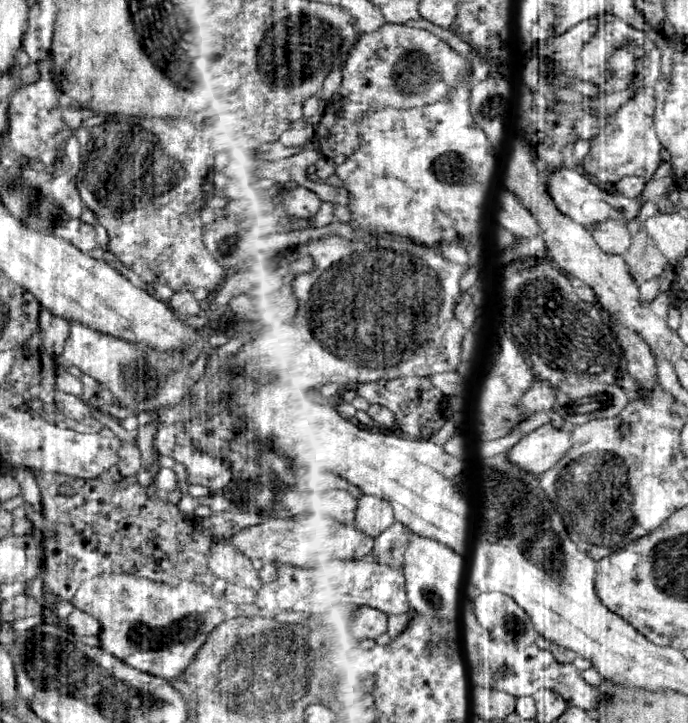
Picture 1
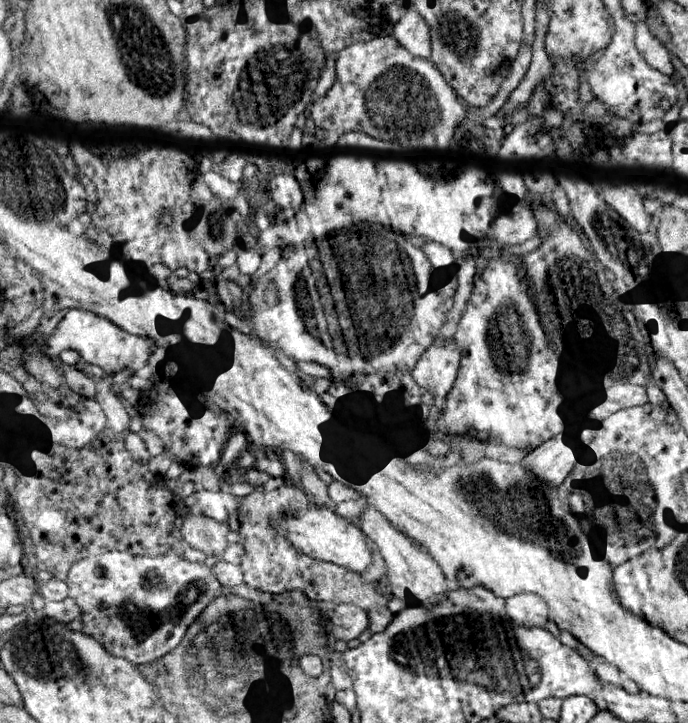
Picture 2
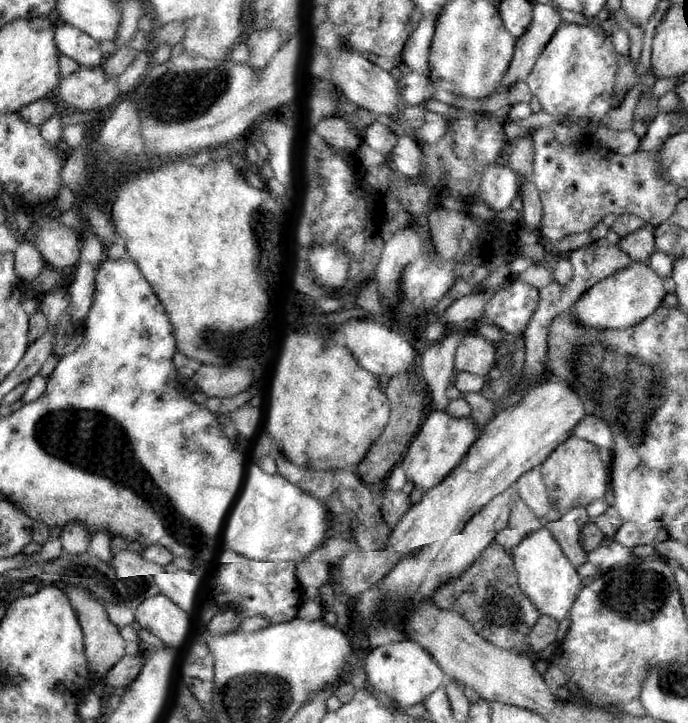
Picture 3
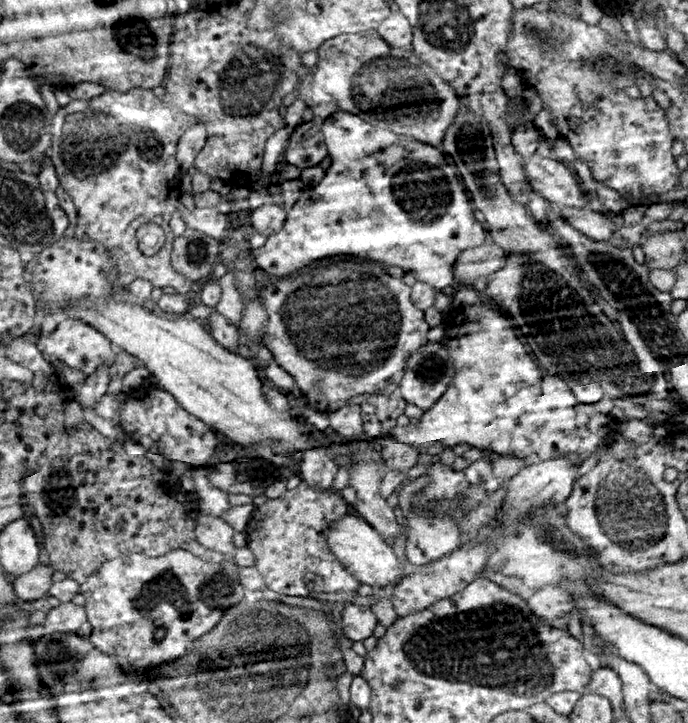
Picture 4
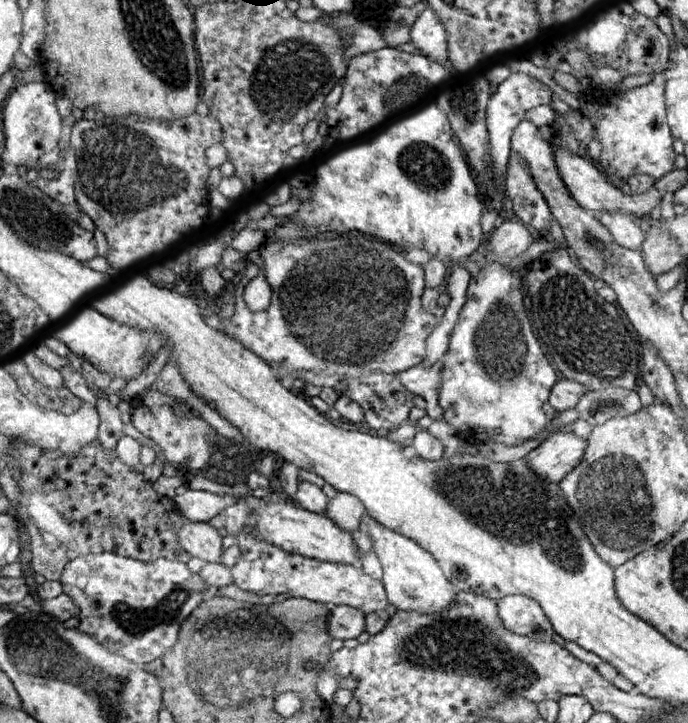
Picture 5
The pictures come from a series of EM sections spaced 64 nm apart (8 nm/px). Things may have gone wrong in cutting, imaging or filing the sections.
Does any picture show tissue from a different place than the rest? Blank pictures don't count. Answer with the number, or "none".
3

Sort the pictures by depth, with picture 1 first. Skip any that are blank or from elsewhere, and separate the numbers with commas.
1, 5, 2, 4

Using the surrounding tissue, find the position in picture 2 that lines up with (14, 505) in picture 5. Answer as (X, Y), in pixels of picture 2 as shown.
(20, 507)

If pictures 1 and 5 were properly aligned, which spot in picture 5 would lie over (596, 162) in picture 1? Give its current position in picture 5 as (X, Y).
(610, 156)

